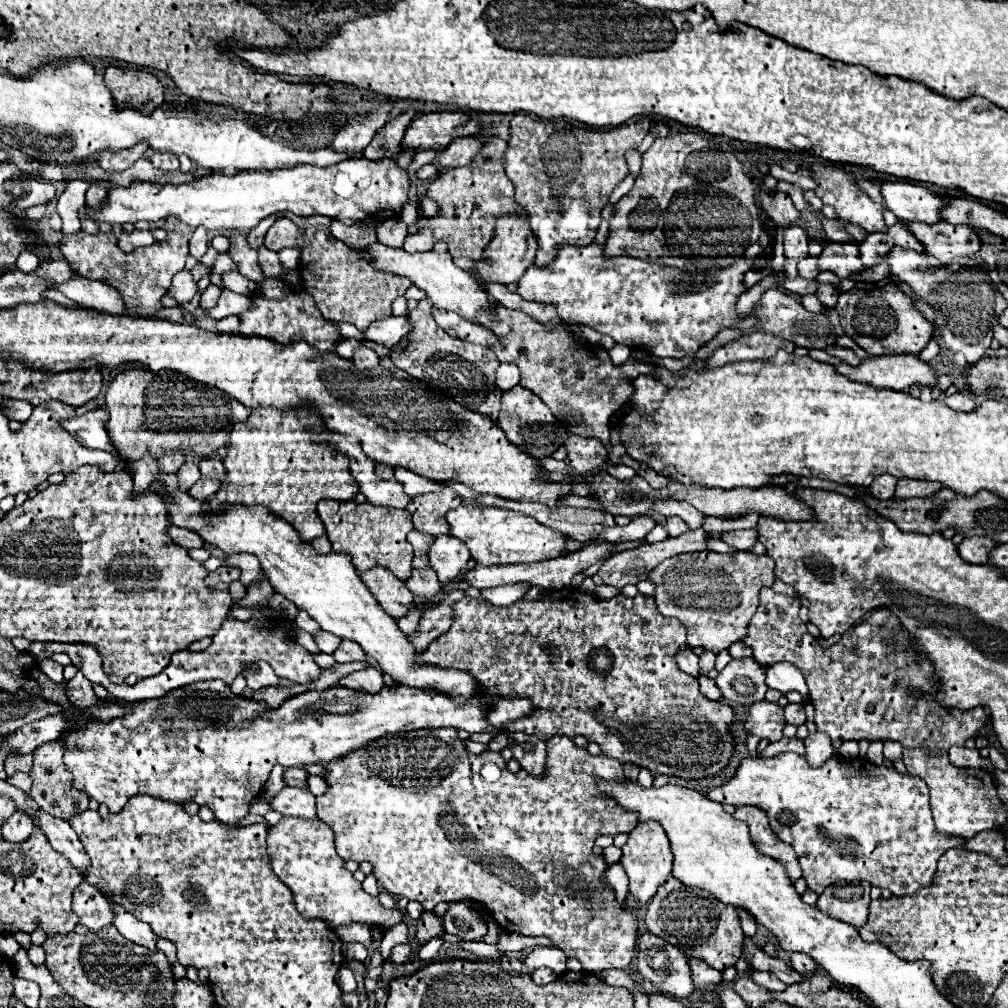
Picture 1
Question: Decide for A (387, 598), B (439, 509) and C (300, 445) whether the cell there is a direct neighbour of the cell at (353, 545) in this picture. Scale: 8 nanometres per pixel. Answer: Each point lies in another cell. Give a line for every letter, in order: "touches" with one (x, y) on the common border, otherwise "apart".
A: touches (383, 567)
B: touches (410, 517)
C: touches (327, 498)

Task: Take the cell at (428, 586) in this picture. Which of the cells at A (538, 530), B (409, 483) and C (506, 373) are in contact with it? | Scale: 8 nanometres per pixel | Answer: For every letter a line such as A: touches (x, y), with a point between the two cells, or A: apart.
A: apart
B: apart
C: apart

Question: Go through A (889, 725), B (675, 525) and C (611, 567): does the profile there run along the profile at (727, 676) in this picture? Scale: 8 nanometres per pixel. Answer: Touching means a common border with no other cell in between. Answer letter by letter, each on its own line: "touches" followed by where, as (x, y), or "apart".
A: touches (757, 662)
B: apart
C: apart

